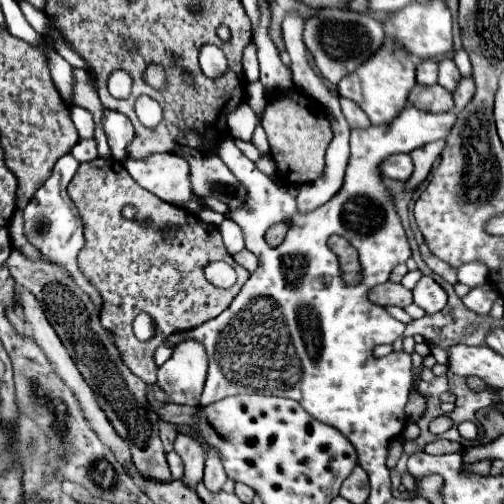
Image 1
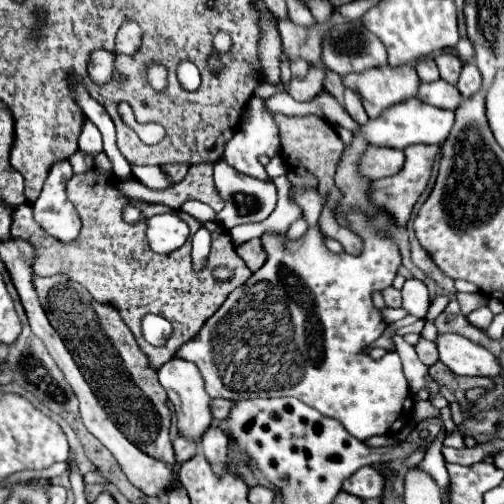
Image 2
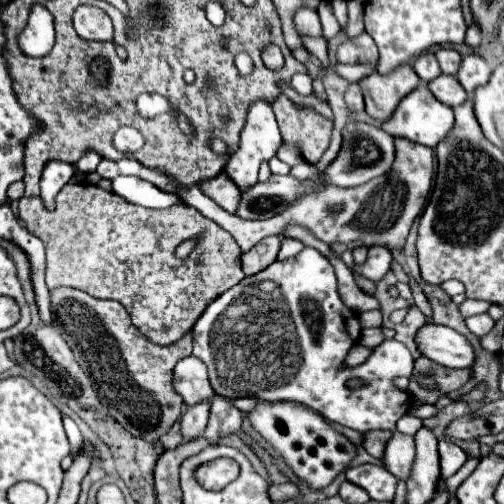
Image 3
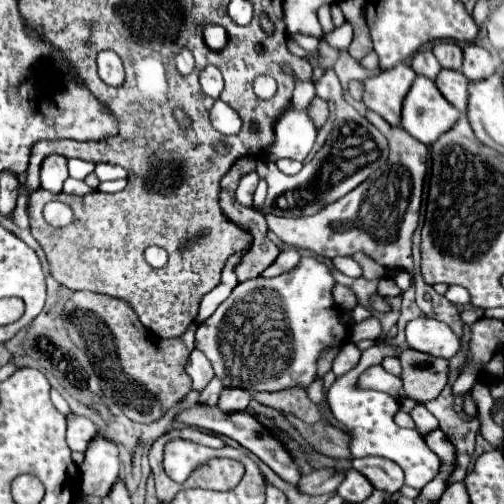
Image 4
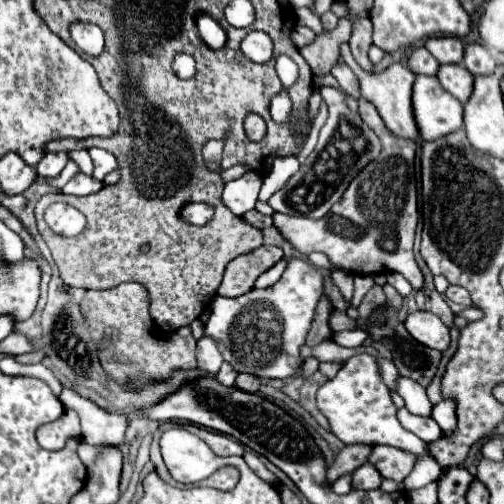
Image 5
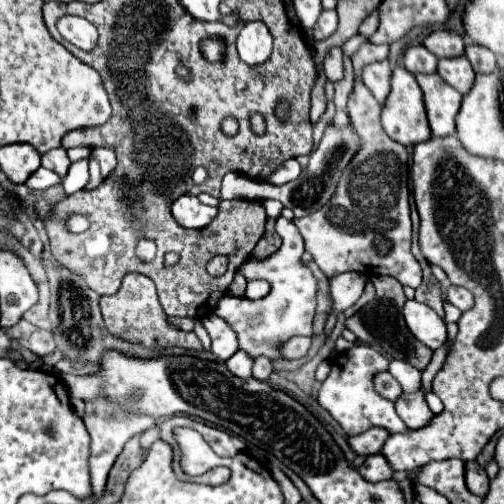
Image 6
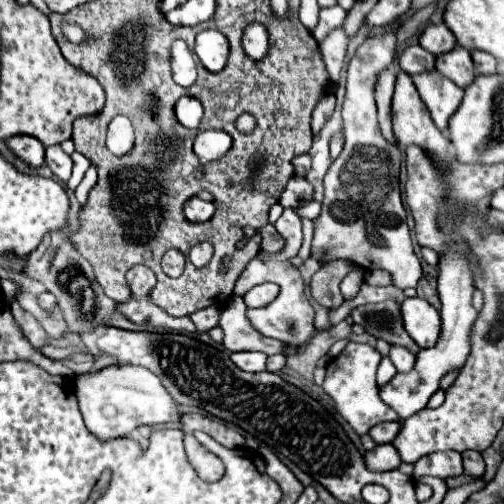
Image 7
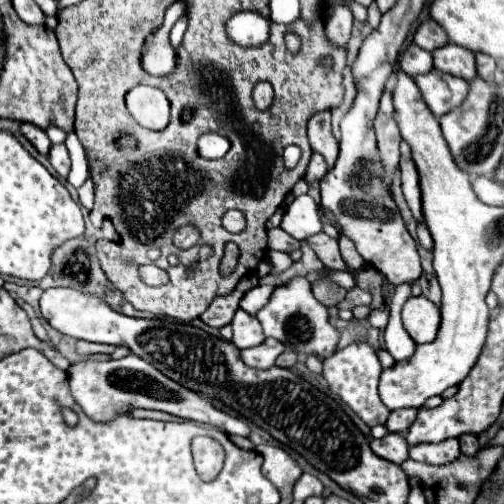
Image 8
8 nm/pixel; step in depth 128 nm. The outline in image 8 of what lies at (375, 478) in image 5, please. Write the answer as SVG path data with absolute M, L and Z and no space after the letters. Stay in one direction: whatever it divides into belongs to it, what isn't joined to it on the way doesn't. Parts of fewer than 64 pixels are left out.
M390 432L378 440L374 438L370 442L370 448L378 456L382 456L390 462L396 462L396 464L402 464L408 458L408 444L404 444L404 436L400 432Z

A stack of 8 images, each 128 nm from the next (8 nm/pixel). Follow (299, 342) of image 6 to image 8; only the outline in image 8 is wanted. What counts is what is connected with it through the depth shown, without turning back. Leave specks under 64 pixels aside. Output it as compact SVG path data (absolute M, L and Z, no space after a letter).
M238 310L234 320L232 320L232 328L234 328L234 336L232 342L238 348L252 348L258 346L264 340L264 332L262 332L262 324L256 320L256 316L246 314L244 310Z

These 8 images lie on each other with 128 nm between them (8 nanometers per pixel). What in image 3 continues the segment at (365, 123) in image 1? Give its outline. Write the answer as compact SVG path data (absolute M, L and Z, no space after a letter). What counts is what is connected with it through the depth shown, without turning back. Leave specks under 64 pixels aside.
M350 84L348 90L346 90L346 104L352 108L352 110L364 110L364 100L362 100L362 92L360 92L360 86L358 84Z

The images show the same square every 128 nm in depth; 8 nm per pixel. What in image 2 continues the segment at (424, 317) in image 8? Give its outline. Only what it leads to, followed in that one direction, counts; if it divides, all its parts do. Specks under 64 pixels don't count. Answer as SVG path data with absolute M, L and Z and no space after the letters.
M438 334L436 338L440 362L444 362L454 374L460 376L498 376L498 360L480 344L456 336L456 334Z

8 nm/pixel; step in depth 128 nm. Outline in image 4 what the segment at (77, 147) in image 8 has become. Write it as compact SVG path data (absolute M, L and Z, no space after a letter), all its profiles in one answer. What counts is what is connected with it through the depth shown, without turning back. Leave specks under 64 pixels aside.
M68 178L66 182L64 182L64 192L68 192L68 194L92 194L92 192L96 192L96 188L90 188L84 180L74 180L74 178Z

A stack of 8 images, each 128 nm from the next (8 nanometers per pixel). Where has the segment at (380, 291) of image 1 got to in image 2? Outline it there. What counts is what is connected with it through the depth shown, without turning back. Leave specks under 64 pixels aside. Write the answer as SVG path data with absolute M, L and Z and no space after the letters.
M390 286L390 288L382 290L382 296L386 300L386 306L390 306L390 308L400 308L402 306L402 296L400 296L400 292L396 288Z

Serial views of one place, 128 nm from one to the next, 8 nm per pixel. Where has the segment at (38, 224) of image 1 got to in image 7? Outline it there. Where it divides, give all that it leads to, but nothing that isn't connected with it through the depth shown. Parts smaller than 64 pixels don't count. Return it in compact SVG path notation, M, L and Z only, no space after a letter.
M48 146L46 148L46 164L52 168L52 172L62 182L68 182L68 178L72 174L72 158L60 146Z

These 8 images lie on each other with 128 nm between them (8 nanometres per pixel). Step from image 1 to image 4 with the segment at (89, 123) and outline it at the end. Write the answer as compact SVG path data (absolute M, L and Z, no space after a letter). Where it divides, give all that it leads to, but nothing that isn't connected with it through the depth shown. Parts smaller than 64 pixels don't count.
M70 158L68 160L68 172L70 172L72 178L84 180L92 170L94 170L92 162L86 162L86 160L80 160L80 158Z

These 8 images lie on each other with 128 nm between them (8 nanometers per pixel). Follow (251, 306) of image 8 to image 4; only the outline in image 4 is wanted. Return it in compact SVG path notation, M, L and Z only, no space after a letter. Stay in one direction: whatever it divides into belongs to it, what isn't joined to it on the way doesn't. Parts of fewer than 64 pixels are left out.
M292 248L292 250L284 250L284 252L280 252L278 260L276 260L272 266L266 268L266 272L264 272L262 276L264 276L264 278L276 278L276 276L280 276L280 274L292 270L298 262L300 262L298 250L294 250L294 248Z

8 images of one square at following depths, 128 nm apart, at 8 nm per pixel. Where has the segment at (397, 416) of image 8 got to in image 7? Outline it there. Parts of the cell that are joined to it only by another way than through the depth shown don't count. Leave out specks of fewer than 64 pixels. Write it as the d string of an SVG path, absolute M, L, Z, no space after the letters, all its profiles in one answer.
M380 422L368 434L378 444L386 444L386 442L392 442L396 438L396 432L400 432L400 422Z

